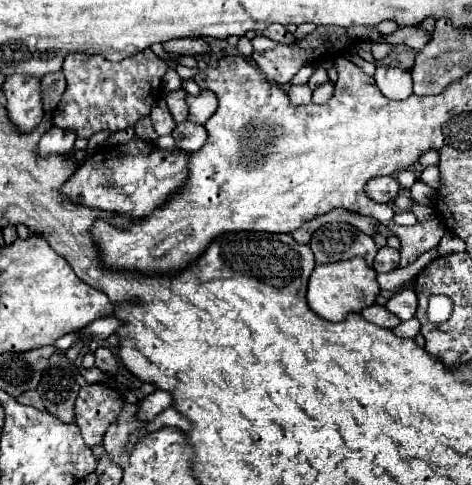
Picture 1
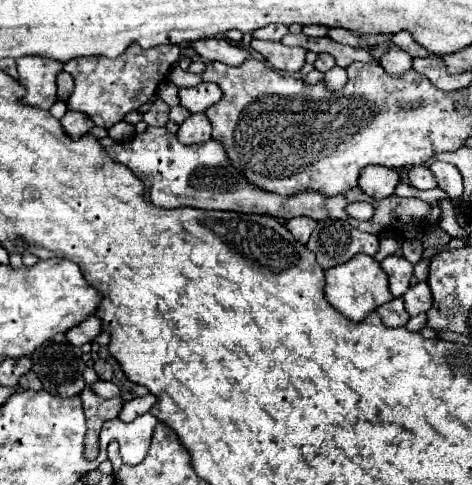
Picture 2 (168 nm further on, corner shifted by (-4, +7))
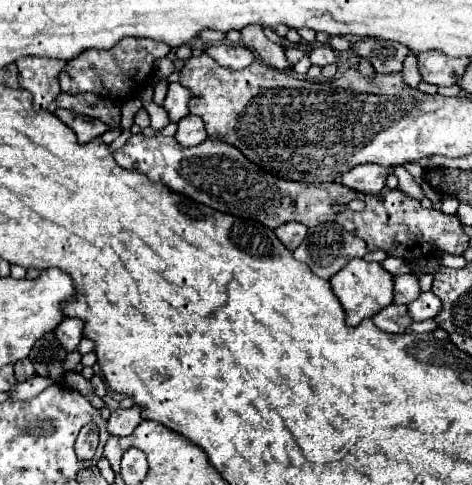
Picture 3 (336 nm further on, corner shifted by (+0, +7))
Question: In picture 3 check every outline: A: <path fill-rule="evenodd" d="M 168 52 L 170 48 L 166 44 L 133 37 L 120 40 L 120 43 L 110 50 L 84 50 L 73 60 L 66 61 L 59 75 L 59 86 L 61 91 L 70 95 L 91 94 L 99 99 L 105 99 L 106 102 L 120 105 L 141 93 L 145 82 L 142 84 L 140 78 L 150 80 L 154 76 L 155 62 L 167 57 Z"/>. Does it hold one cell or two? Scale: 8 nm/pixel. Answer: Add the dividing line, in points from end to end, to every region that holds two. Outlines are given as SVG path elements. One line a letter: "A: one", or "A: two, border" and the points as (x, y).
A: one

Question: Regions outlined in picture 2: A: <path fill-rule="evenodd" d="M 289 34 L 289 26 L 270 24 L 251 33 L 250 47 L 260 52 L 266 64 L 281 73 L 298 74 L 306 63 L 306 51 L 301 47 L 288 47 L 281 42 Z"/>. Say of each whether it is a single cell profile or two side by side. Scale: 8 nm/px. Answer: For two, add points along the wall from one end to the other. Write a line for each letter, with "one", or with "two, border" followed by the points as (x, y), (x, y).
A: two, border (253, 38), (267, 39), (280, 41)

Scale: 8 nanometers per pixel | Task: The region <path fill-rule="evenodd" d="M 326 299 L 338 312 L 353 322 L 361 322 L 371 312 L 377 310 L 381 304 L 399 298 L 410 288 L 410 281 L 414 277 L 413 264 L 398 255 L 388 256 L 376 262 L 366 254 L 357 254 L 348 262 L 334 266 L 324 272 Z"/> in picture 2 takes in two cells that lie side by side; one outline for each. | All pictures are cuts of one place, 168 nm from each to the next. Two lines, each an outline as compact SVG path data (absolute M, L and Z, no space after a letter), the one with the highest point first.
M357 254L348 262L326 270L324 274L326 299L338 312L353 322L361 322L371 312L377 310L381 304L395 298L390 292L388 275L384 273L379 262L366 254Z
M398 255L383 258L379 261L379 264L384 273L388 275L389 288L392 295L396 296L396 298L404 295L410 288L410 281L414 277L413 264Z

